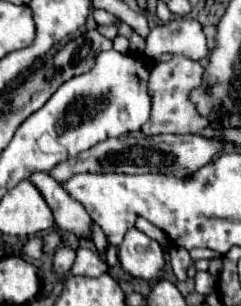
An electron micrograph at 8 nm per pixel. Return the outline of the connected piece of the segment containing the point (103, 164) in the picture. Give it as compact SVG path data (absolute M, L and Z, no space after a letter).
M129 133L117 139L107 139L103 143L97 143L89 151L79 153L77 157L59 163L51 177L59 183L67 181L75 173L159 173L159 175L173 175L177 179L189 179L193 177L205 163L209 163L213 157L217 157L225 149L223 139L215 137L201 137L201 135L155 135L147 137L141 133Z

